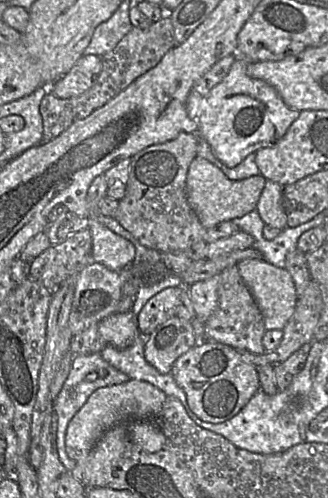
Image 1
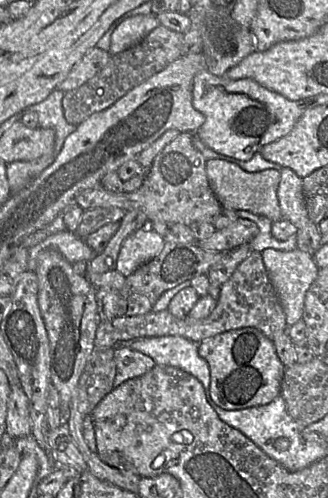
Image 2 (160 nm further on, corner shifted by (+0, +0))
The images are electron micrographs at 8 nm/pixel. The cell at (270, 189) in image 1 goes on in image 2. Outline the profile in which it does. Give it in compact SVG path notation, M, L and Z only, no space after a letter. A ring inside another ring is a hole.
M282 167L277 196L282 219L291 222L298 229L308 220L307 207L303 195L303 178L293 170Z

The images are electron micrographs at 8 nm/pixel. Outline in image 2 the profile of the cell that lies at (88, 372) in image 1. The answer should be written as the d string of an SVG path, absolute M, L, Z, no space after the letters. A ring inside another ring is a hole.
M127 345L115 347L114 361L116 364L115 387L131 378L145 374L156 364L151 357L133 350Z

